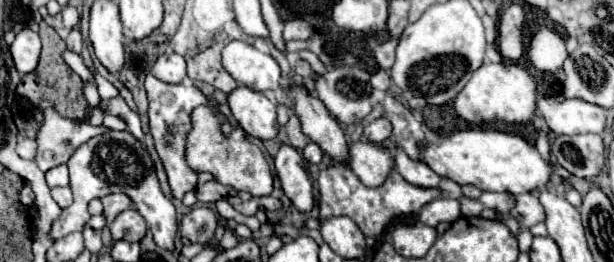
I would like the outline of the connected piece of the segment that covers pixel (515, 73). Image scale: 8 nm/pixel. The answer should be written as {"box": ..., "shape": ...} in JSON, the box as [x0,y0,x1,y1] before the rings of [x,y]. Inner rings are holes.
{"box":[454,63,536,123],"shape":[[[488,63],[482,65],[478,71],[472,73],[468,85],[458,93],[454,101],[454,109],[458,117],[470,123],[490,123],[490,121],[504,121],[504,123],[530,123],[536,113],[536,83],[530,73],[518,65],[504,65],[504,63]]]}

